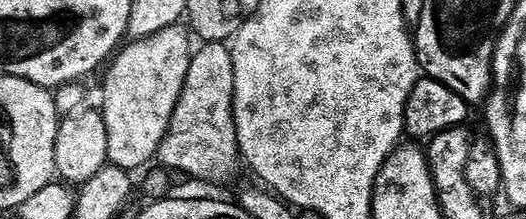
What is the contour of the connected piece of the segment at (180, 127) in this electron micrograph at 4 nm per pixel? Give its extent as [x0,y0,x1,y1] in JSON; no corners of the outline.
[156,43,239,179]

